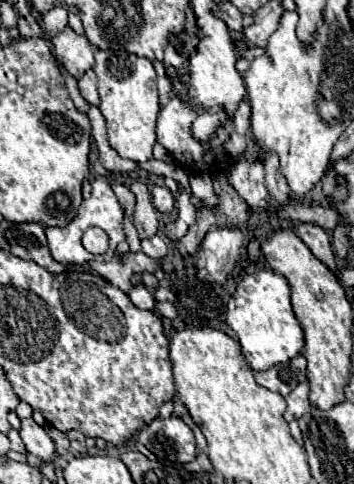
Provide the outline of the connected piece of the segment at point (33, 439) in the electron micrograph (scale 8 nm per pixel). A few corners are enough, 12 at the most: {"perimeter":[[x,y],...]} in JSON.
{"perimeter":[[31,417],[21,419],[25,449],[39,459],[55,457],[53,441]]}

